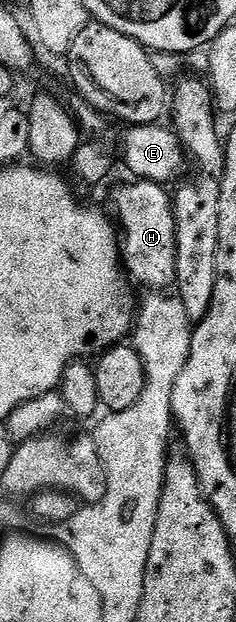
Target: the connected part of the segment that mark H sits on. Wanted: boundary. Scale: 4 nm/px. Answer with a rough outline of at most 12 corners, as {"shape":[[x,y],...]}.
{"shape":[[113,191],[123,267],[161,293],[176,284],[174,196]]}

